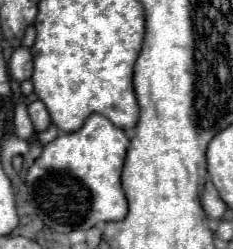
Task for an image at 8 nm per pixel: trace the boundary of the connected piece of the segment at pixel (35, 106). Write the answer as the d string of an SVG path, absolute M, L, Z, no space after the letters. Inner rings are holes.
M33 101L33 103L29 105L29 117L31 117L33 127L35 127L35 131L37 131L37 133L47 131L47 129L49 129L49 125L51 125L49 113L47 113L47 109L45 109L45 105L43 105L41 101Z

